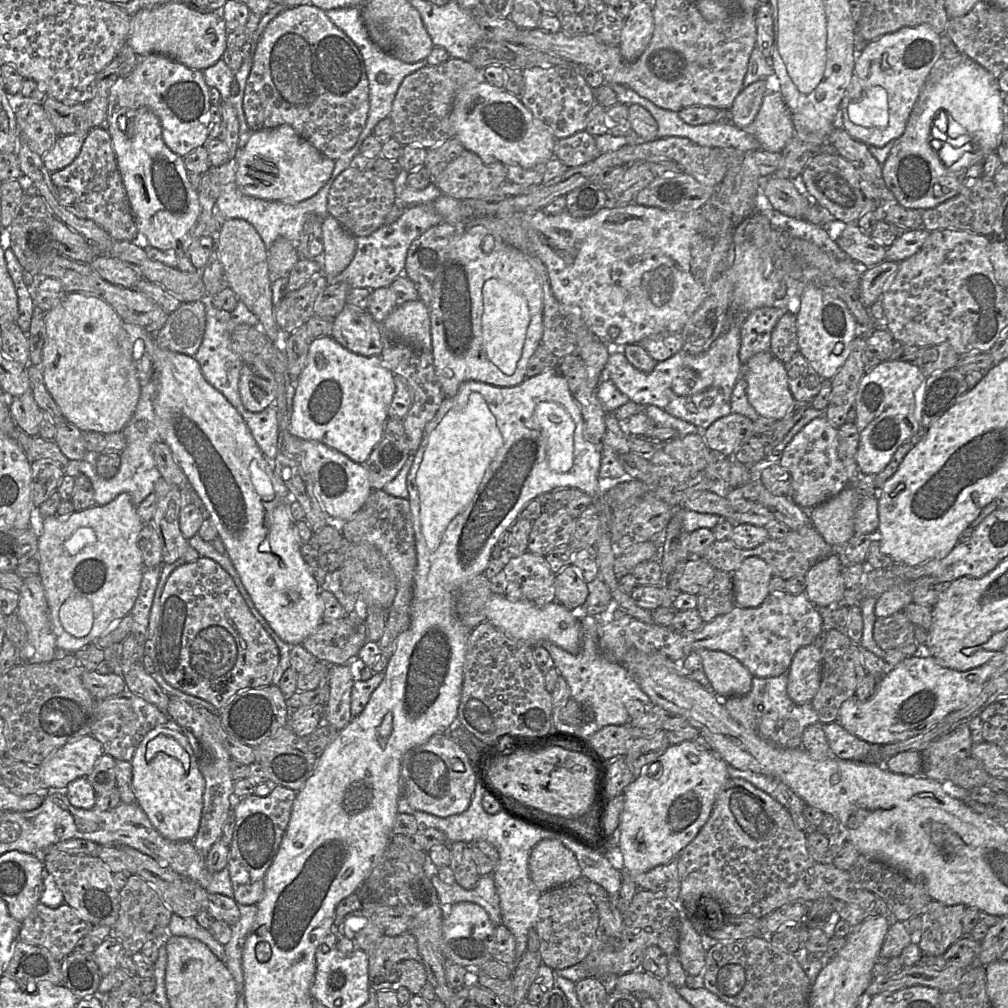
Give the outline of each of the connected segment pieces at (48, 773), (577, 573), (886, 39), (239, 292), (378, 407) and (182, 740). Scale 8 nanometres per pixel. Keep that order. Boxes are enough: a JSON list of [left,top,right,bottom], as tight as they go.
[[39,734,103,788],[555,564,589,610],[841,25,942,147],[215,219,279,344],[289,336,394,464],[131,720,205,841]]

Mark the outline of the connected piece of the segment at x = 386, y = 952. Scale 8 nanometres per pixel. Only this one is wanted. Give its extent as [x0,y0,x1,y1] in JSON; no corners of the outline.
[367,933,427,995]

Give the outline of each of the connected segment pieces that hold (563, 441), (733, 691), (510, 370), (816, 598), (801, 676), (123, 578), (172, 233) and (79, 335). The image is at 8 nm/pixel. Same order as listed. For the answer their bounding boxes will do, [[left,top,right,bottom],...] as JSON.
[[534,401,575,473],[696,649,753,698],[482,278,530,374],[805,553,846,607],[787,643,822,705],[37,493,144,653],[105,107,205,253],[42,293,141,432]]

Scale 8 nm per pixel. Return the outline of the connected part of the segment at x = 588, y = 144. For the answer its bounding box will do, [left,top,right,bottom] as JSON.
[555,131,600,168]

